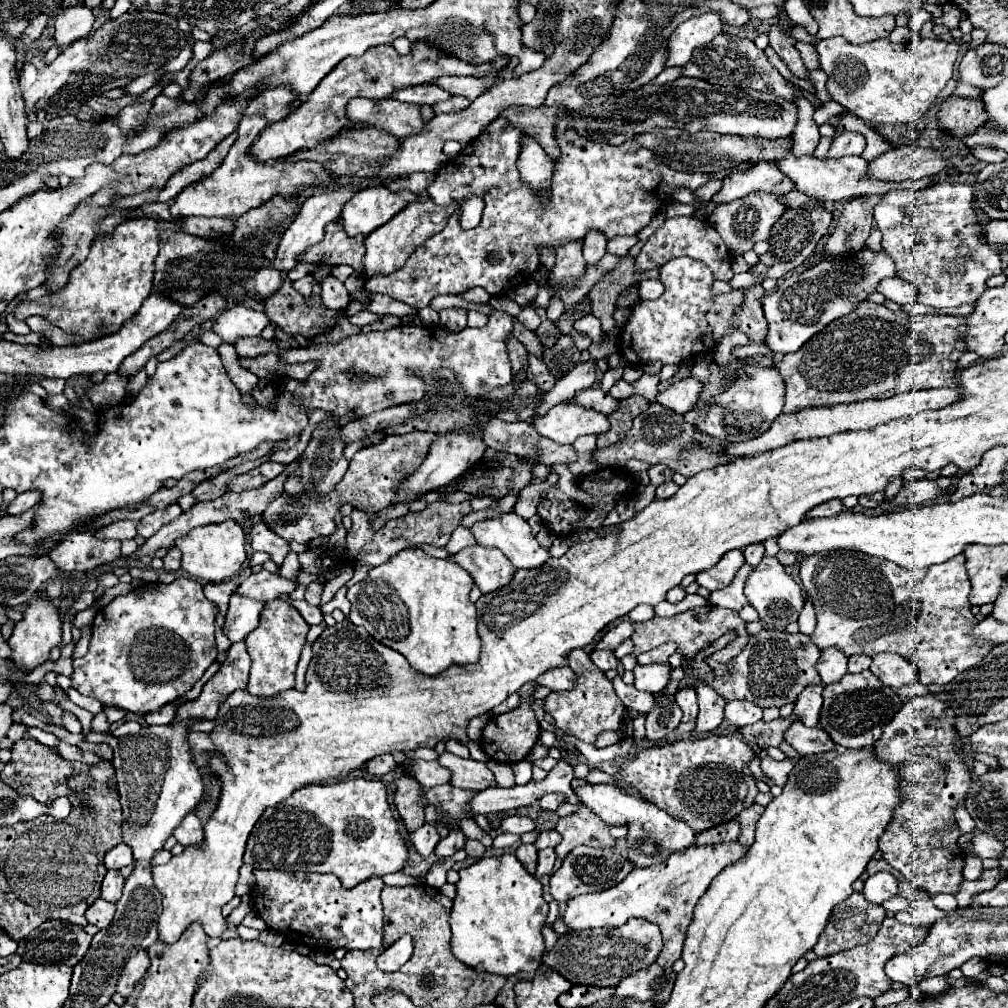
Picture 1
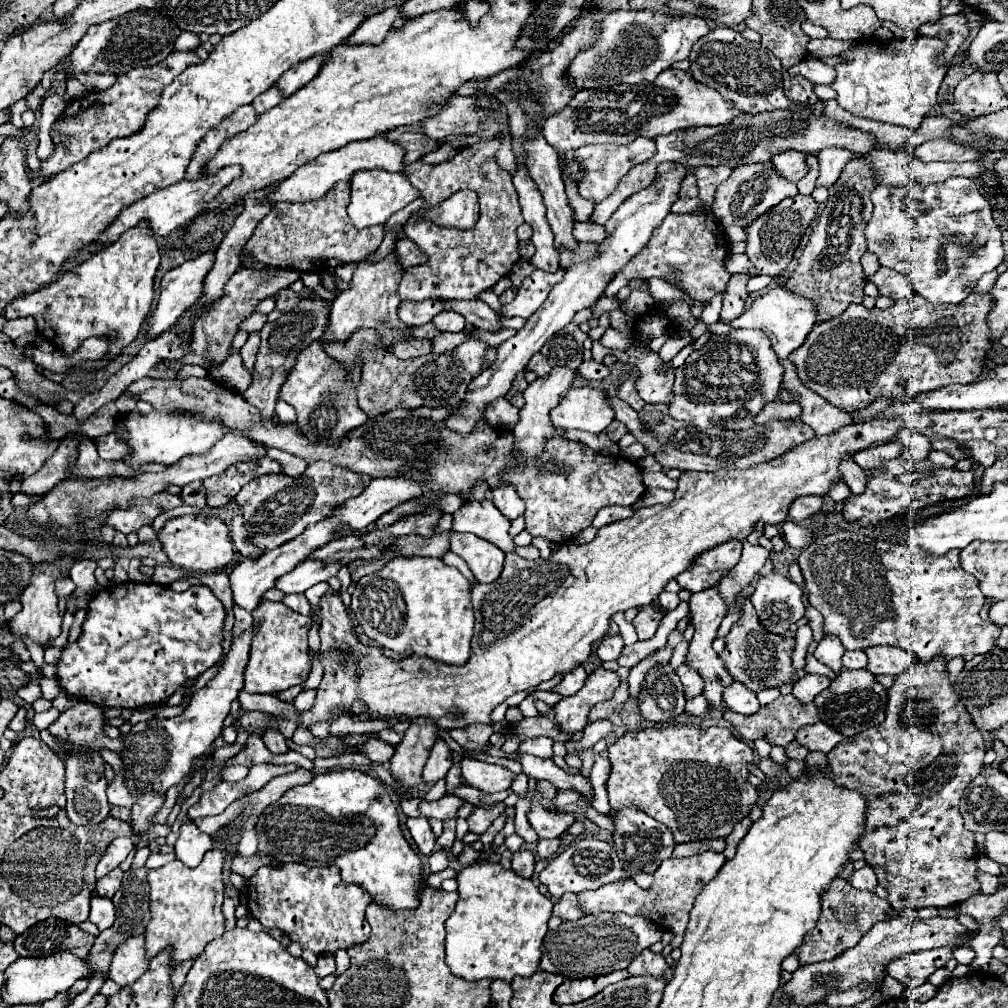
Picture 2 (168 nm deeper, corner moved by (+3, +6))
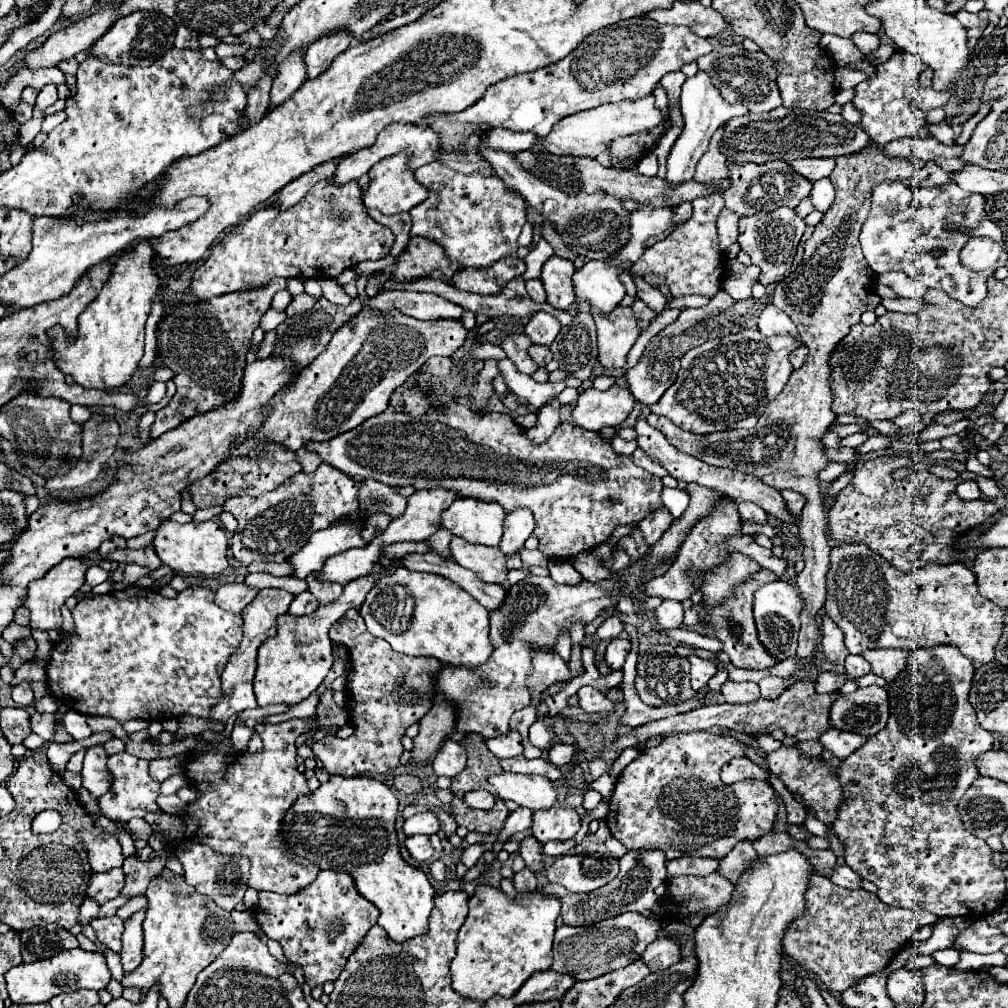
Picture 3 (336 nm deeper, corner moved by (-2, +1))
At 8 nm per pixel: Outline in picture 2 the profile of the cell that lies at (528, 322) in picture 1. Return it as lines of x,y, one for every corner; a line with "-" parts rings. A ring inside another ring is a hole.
563,268
559,272
555,272
555,274
543,272
543,270
535,270
529,278
523,280
523,284
521,284
515,300
509,302
509,304
505,304
501,308
499,316
505,316
505,318
519,316
519,318
525,318
525,320
529,316
533,316
539,310
539,306
547,300
551,288
559,280
563,280
563,272
565,272

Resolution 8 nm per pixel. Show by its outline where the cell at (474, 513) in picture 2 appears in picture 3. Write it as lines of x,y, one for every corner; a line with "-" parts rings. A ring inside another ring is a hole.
458,497
448,511
444,511
442,525
476,545
498,547
502,539
502,519
506,511
496,503
476,501
474,497

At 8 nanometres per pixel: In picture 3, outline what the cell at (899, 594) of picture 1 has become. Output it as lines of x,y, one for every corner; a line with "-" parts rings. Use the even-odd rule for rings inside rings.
840,545
830,553
830,571
826,573
826,615
844,631
846,647
852,655
866,649
918,649
936,645
954,645
964,657
982,663
994,661
994,647
1002,635
1002,617
1006,609
976,591
976,577
964,563
932,563
922,569
902,573
884,561
882,555
868,549
868,545

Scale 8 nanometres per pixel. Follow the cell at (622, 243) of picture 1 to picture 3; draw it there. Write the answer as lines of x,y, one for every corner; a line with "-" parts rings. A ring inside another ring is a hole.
541,238
540,241
538,241
538,245
536,245
536,249
530,251
528,257
524,259
524,261
526,261
526,273
522,275
522,279
528,281
528,279
532,279
532,277
538,277
542,265
544,265
552,255
552,247
544,238

